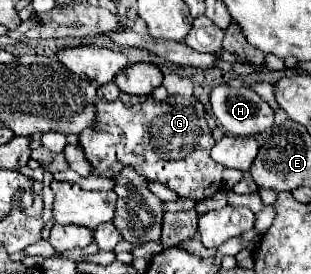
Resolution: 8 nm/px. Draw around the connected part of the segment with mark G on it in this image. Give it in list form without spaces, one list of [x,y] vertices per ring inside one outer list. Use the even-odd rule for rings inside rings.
[[[120,93],[112,103],[106,99],[96,103],[96,121],[94,129],[80,133],[80,145],[94,167],[94,175],[112,177],[130,165],[150,181],[160,181],[174,189],[180,197],[200,201],[220,191],[224,167],[210,159],[210,149],[216,141],[206,125],[202,103],[184,97],[156,101],[154,97]]]

